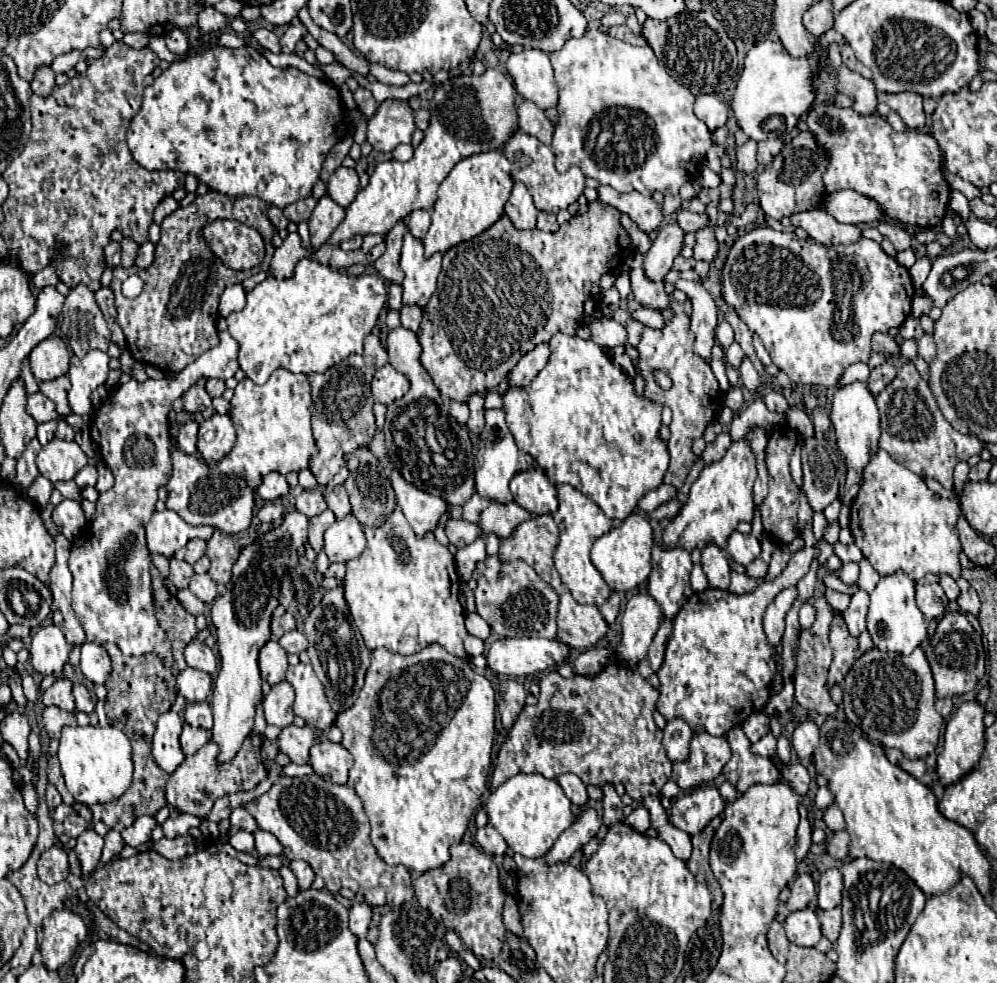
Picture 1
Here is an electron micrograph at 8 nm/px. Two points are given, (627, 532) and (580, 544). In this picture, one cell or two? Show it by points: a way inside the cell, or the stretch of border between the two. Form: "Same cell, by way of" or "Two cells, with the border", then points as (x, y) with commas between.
Two cells, with the border (612, 591), (607, 586), (605, 580), (603, 580), (599, 570), (593, 566), (590, 551), (597, 538), (601, 538), (601, 536), (604, 536), (614, 528)

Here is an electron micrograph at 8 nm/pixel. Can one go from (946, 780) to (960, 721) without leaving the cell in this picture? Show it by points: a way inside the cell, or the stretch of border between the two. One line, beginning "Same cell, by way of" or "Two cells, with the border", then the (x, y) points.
Same cell, by way of (947, 760), (963, 736)

